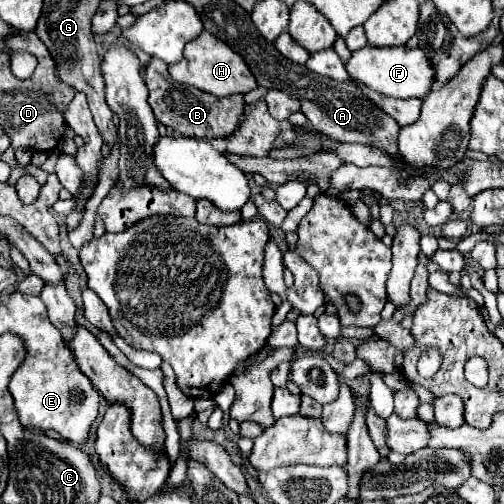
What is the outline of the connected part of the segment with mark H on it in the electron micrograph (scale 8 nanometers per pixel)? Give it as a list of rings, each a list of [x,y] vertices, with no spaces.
[[[201,32],[197,40],[191,40],[185,46],[185,56],[181,62],[169,66],[169,74],[175,82],[195,86],[203,92],[209,92],[213,96],[229,96],[229,94],[245,94],[257,88],[257,80],[243,62],[243,58],[227,48],[219,38],[211,36],[209,32]]]

